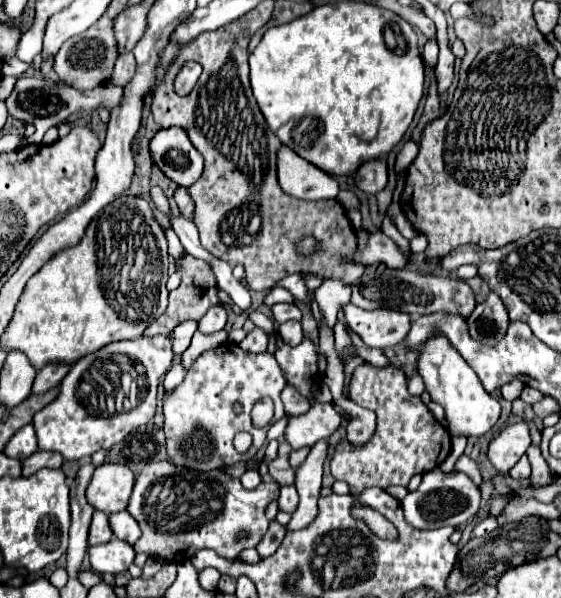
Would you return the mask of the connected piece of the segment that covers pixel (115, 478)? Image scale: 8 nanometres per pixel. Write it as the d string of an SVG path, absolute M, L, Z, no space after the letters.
M102 464L96 468L86 490L88 504L104 514L122 512L128 506L134 486L134 474L122 464Z

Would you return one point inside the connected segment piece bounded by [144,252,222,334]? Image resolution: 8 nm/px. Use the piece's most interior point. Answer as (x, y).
(198, 291)

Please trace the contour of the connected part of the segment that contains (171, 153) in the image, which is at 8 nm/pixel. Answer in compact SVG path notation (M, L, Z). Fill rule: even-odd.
M162 128L150 138L148 146L154 164L176 184L192 186L202 176L204 160L184 128Z

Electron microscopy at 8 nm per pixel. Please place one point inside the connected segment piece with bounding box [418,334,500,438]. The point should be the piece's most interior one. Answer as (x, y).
(470, 410)

